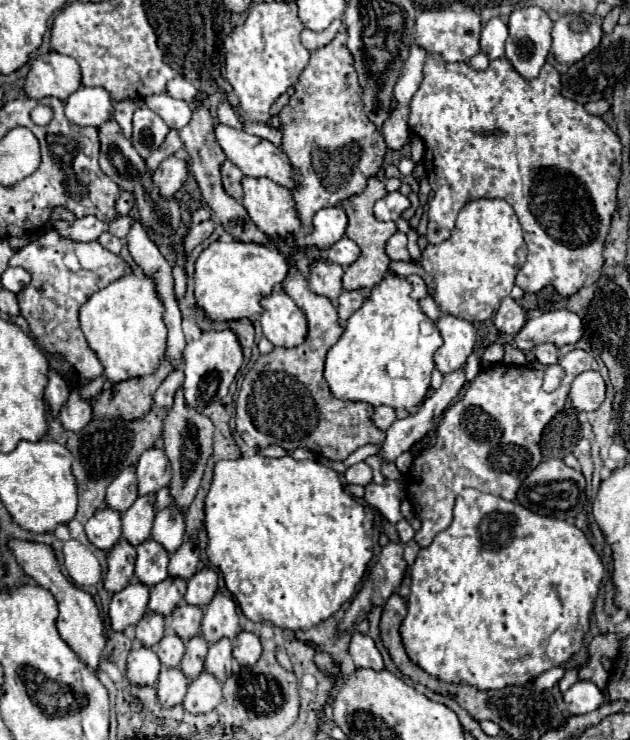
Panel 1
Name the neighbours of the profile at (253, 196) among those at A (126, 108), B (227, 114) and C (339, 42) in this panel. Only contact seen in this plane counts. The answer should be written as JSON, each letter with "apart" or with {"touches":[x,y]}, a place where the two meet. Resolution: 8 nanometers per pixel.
{"A":"apart","B":"apart","C":{"touches":[296,210]}}

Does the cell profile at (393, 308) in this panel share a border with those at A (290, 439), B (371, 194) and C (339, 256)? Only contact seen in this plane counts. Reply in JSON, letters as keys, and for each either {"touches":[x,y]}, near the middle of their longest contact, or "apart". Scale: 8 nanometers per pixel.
{"A":{"touches":[327,382]},"B":{"touches":[379,282]},"C":"apart"}

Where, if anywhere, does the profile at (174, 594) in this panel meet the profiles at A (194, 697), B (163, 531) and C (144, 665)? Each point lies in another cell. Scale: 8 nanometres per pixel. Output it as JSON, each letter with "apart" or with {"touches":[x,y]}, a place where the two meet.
{"A":"apart","B":"apart","C":"apart"}

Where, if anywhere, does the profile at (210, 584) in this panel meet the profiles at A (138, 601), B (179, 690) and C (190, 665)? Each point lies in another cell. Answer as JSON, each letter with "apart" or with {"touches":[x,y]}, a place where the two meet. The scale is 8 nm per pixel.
{"A":"apart","B":"apart","C":"apart"}

